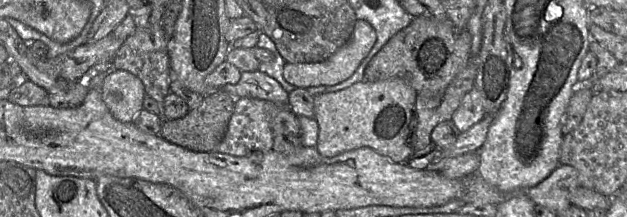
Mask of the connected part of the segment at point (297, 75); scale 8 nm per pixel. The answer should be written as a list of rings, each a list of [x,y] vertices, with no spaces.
[[[357,19],[350,41],[324,61],[316,63],[285,63],[283,77],[295,88],[308,88],[315,86],[332,86],[349,78],[376,41],[376,32],[370,23]]]

